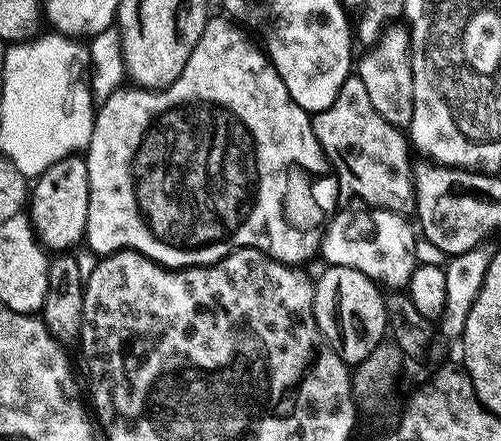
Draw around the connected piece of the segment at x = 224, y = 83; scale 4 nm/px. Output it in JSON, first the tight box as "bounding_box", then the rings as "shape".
{"bounding_box":[84,17,342,269],"shape":[[[223,17],[224,19],[209,18],[204,25],[204,31],[200,34],[200,40],[194,45],[194,49],[190,53],[190,57],[186,61],[186,69],[182,69],[182,73],[168,87],[160,90],[156,89],[121,89],[115,91],[109,99],[103,100],[99,104],[98,110],[95,112],[92,121],[92,136],[86,148],[86,158],[88,160],[88,180],[90,181],[90,201],[88,202],[88,212],[86,213],[86,229],[84,230],[84,239],[88,247],[92,251],[97,251],[97,256],[113,255],[116,251],[129,250],[142,253],[148,259],[152,259],[155,263],[160,263],[163,267],[179,269],[182,267],[204,267],[207,263],[217,263],[220,259],[225,259],[231,251],[238,247],[253,247],[259,251],[265,251],[266,254],[277,264],[281,265],[303,265],[307,259],[317,257],[321,250],[321,240],[325,234],[326,224],[331,216],[335,215],[338,210],[336,202],[342,199],[340,186],[336,180],[335,174],[329,173],[330,164],[327,157],[324,155],[320,143],[316,139],[316,134],[312,128],[312,115],[309,112],[302,110],[301,107],[294,101],[294,97],[290,97],[290,93],[286,89],[286,85],[282,85],[282,77],[278,77],[278,73],[274,69],[272,60],[259,46],[252,44],[253,36],[245,33],[243,30],[236,31],[237,24],[231,18]]]}

